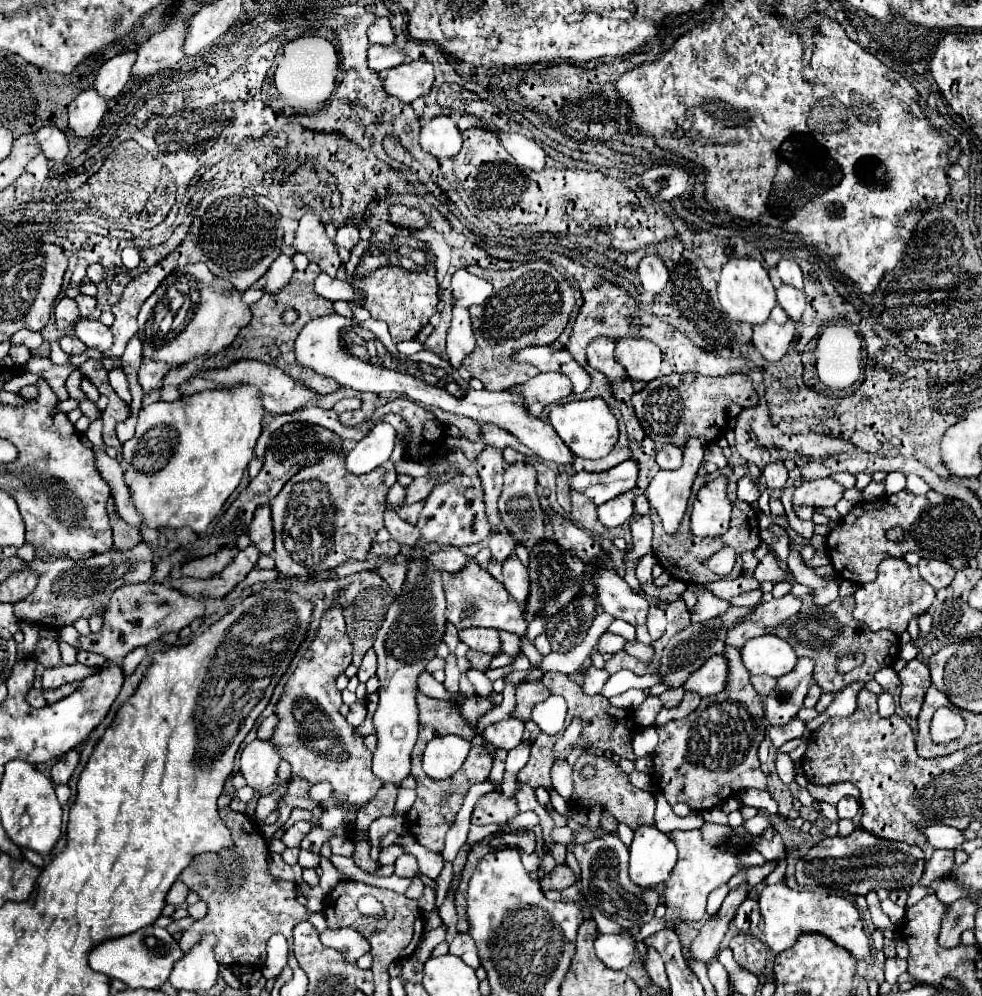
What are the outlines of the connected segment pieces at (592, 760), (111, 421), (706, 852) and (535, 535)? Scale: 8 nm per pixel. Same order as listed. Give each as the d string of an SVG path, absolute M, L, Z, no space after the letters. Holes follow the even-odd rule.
M591 750L583 752L581 758L577 758L577 762L573 764L573 798L575 798L573 806L583 808L583 810L589 810L591 806L601 804L603 810L607 810L617 822L625 822L631 830L637 830L643 824L653 824L655 798L649 792L635 788L629 782L629 774L625 774L621 770L621 766L617 762L613 762L613 758L599 756L599 754L591 752ZM587 764L595 766L595 770L597 770L595 778L591 778L591 780L585 780L585 778L579 776L579 770L583 766L587 766Z
M117 394L109 398L107 408L103 410L103 442L107 448L116 448L118 452L121 450L121 442L115 436L115 424L127 420L127 414L127 404Z
M689 830L689 832L671 832L669 834L671 840L675 842L677 850L679 850L679 860L671 872L671 878L667 880L667 888L665 888L665 915L667 921L680 919L683 922L691 922L691 920L701 920L707 908L707 896L711 890L719 888L721 884L725 884L733 874L739 872L737 860L741 856L741 852L731 850L729 844L721 844L721 846L711 846L701 838L699 830Z
M519 460L515 464L507 464L505 484L503 484L503 492L499 496L501 524L515 536L517 542L523 542L527 548L531 548L535 542L539 542L541 538L547 536L547 530L543 526L543 510L541 510L535 486L537 486L537 472L529 462Z

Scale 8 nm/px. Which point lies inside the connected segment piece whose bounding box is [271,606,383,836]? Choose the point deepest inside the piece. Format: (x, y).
(313, 737)

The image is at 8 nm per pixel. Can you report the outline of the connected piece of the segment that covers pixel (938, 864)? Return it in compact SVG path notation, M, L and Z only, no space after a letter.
M935 850L933 856L931 856L931 860L925 866L925 874L921 878L921 884L929 886L933 880L937 880L945 872L949 872L955 866L953 858L955 858L955 852L951 852L951 850Z

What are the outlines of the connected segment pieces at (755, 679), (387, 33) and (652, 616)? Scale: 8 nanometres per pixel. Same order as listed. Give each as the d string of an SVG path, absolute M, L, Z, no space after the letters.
M751 674L751 684L755 686L755 690L761 694L761 696L765 696L769 690L773 690L775 688L775 678L771 678L771 676L753 676Z
M377 18L367 34L369 34L369 42L371 44L391 46L393 40L395 40L395 34L393 34L393 28L389 24L389 18Z
M651 606L647 616L649 616L649 618L647 618L649 634L651 634L651 638L653 638L653 640L657 640L657 638L663 634L665 626L667 626L667 622L665 622L665 612L663 612L663 610L659 610L659 608L655 608L655 606Z

